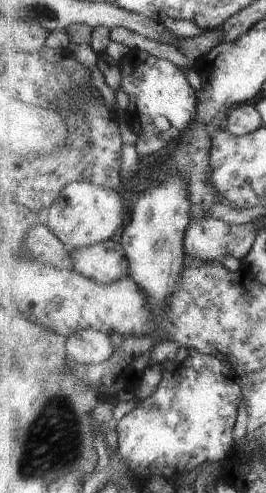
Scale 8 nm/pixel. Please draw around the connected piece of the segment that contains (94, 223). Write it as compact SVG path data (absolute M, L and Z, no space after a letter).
M74 182L61 191L59 198L44 214L44 224L69 249L92 247L111 240L125 219L125 201L119 189L108 189L90 182Z

